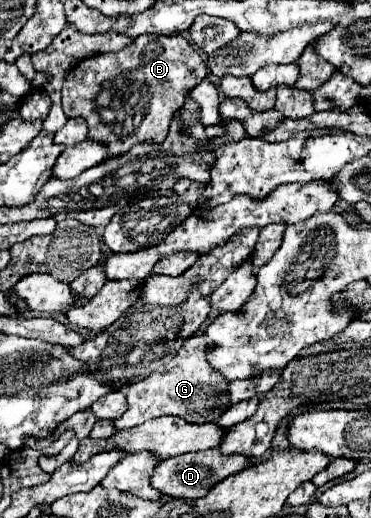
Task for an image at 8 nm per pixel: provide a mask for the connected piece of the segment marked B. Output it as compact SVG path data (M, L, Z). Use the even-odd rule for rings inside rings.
M143 35L117 53L79 63L63 83L63 111L87 121L89 139L107 147L105 159L119 157L137 143L163 143L175 111L183 105L185 89L193 89L205 75L205 61L183 35Z

